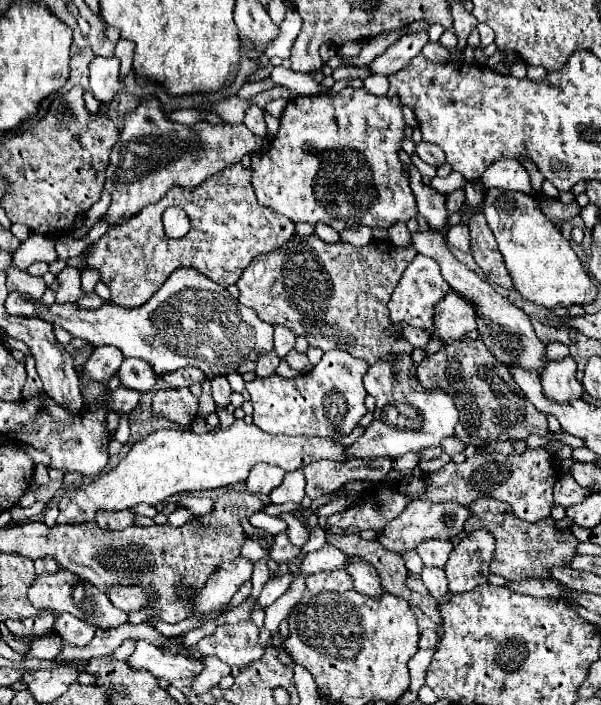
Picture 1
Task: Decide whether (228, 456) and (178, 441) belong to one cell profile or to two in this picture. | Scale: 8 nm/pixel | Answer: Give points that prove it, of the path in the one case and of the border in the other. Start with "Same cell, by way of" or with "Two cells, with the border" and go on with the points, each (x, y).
Same cell, by way of (202, 463)

